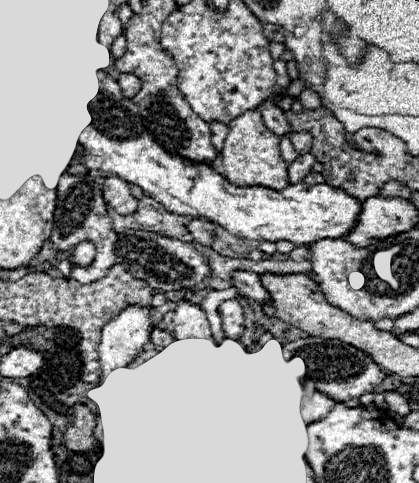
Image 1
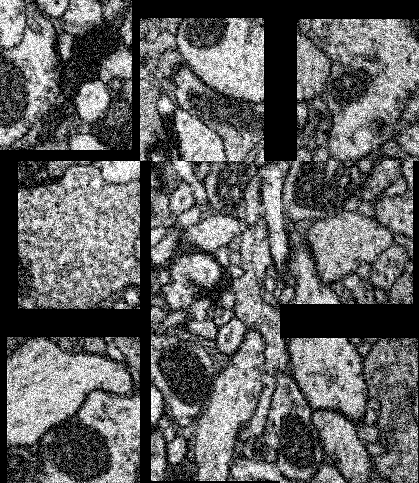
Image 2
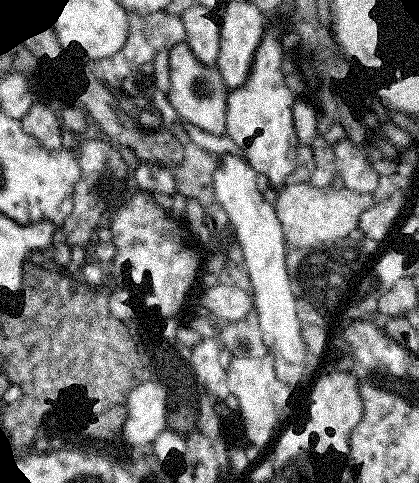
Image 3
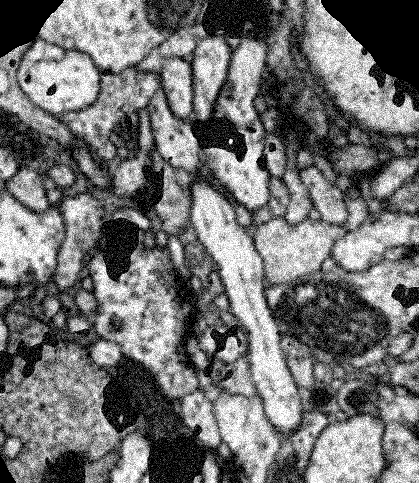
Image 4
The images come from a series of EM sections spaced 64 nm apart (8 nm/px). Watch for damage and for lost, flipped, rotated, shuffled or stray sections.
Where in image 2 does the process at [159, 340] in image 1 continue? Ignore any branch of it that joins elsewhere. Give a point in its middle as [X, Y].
[184, 198]

